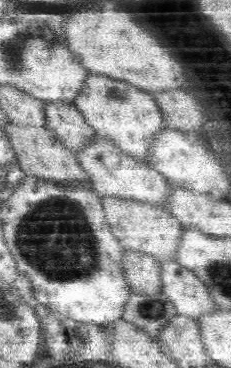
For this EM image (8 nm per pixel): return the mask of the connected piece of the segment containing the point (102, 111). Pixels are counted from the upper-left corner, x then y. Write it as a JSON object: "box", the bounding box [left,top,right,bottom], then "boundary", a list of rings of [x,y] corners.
{"box":[75,74,167,161],"boundary":[[[91,74],[83,93],[75,99],[75,107],[95,129],[101,139],[109,140],[116,147],[137,158],[147,161],[153,149],[154,137],[167,129],[160,105],[151,93],[129,84],[128,81],[107,75]]]}

